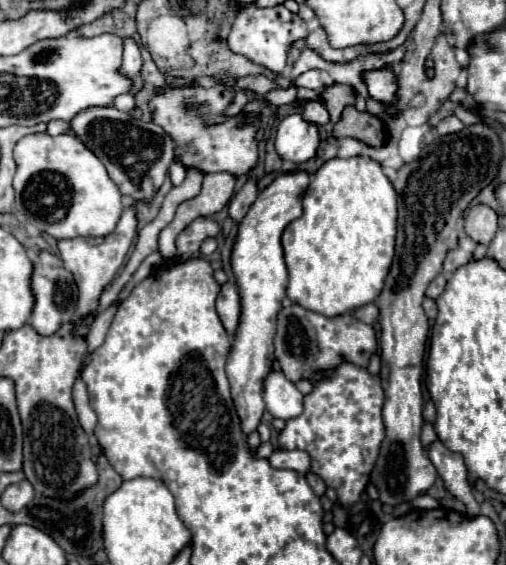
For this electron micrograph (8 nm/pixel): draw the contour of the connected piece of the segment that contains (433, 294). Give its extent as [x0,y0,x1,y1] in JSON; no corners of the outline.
[426,275,446,299]

